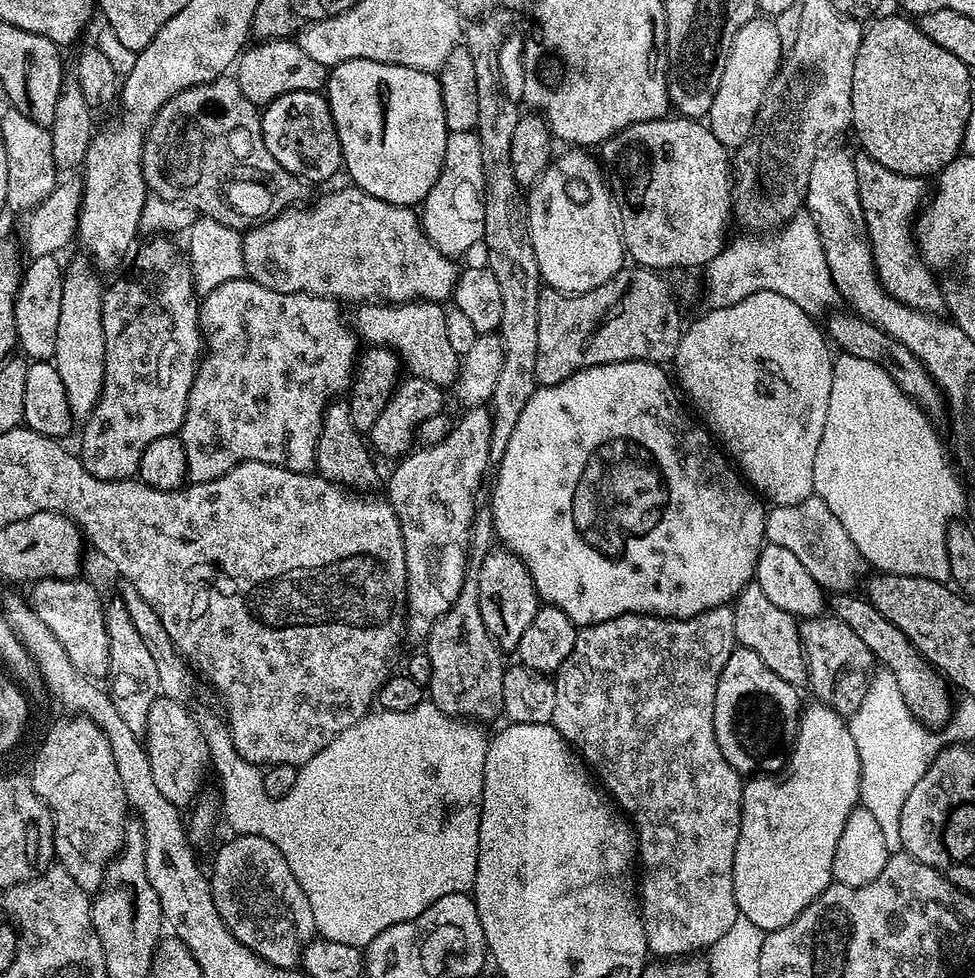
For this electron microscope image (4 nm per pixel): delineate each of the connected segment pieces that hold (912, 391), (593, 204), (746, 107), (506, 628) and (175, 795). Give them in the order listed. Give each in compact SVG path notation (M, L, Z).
M841 310L833 311L831 315L827 317L827 320L829 319L828 328L826 324L827 339L831 341L837 349L840 347L839 351L843 353L843 355L866 358L870 362L882 366L882 370L886 370L886 374L890 374L890 378L894 378L896 385L900 387L927 416L937 418L936 416L941 415L943 417L946 412L944 395L941 394L940 387L933 382L932 375L924 369L920 359L914 354L910 354L910 350L906 350L906 346L902 346L902 342L898 342L893 336L886 334L881 328L874 326L870 321L863 320L861 316L849 314L847 311L844 311L845 313L840 311Z
M588 150L564 151L568 152L561 156L559 153L539 182L531 185L527 193L528 233L534 246L534 258L538 258L541 281L559 292L575 294L594 290L602 286L602 282L614 278L614 274L618 274L620 269L625 267L626 249L624 237L620 235L618 212L614 207L614 192L597 157L593 153L592 157Z
M758 14L753 20L746 22L746 26L738 30L738 34L734 34L726 58L726 70L722 70L722 82L718 82L718 94L714 94L714 102L710 102L706 117L708 129L725 148L735 150L748 140L762 106L762 98L768 84L776 77L781 63L782 47L774 19Z
M503 546L493 547L478 561L480 573L475 573L478 582L478 598L482 622L486 622L486 630L496 643L504 650L515 650L522 634L526 634L526 626L534 622L534 614L538 607L536 587L530 578L530 570L518 558Z
M160 695L154 706L150 706L150 714L146 718L148 729L142 737L144 749L150 758L150 774L154 777L162 798L181 810L187 809L201 795L204 775L210 772L208 743L195 715L188 710L177 700Z

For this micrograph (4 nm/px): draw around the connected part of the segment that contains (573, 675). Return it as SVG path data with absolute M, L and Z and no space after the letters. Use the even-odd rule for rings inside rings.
M728 606L711 608L698 613L697 616L687 616L685 620L654 616L647 612L627 612L606 622L583 625L576 633L574 650L570 658L566 658L566 662L562 662L562 666L554 674L556 693L551 723L562 734L562 738L574 746L575 751L582 757L585 765L595 773L598 780L600 775L599 783L607 789L611 799L625 813L630 814L630 823L638 837L638 864L642 869L642 875L638 880L638 907L641 916L644 917L649 953L656 958L682 958L687 954L695 953L692 952L695 948L707 949L714 942L718 942L718 938L722 938L722 934L726 934L730 926L734 926L738 915L732 879L745 781L741 773L736 772L734 766L726 762L726 758L722 758L722 750L714 734L714 694L722 670L726 666L726 658L730 658L735 647L737 643L734 634L734 614Z

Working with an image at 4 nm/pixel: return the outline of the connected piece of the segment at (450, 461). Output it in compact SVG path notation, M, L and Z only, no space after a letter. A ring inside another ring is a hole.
M484 406L469 407L466 412L440 444L409 451L388 480L386 499L400 523L406 554L406 636L416 646L427 641L438 618L456 601L466 579L464 571L470 565L472 519L478 511L476 495L490 467L492 413Z

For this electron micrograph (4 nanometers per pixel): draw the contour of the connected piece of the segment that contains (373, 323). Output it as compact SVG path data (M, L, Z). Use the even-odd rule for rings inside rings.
M418 300L410 304L393 304L391 302L364 302L359 305L356 312L355 331L361 341L369 340L372 346L387 346L397 353L403 367L409 373L426 382L434 382L440 388L451 389L460 372L461 356L450 347L448 335L446 335L446 308L443 303L431 300Z

